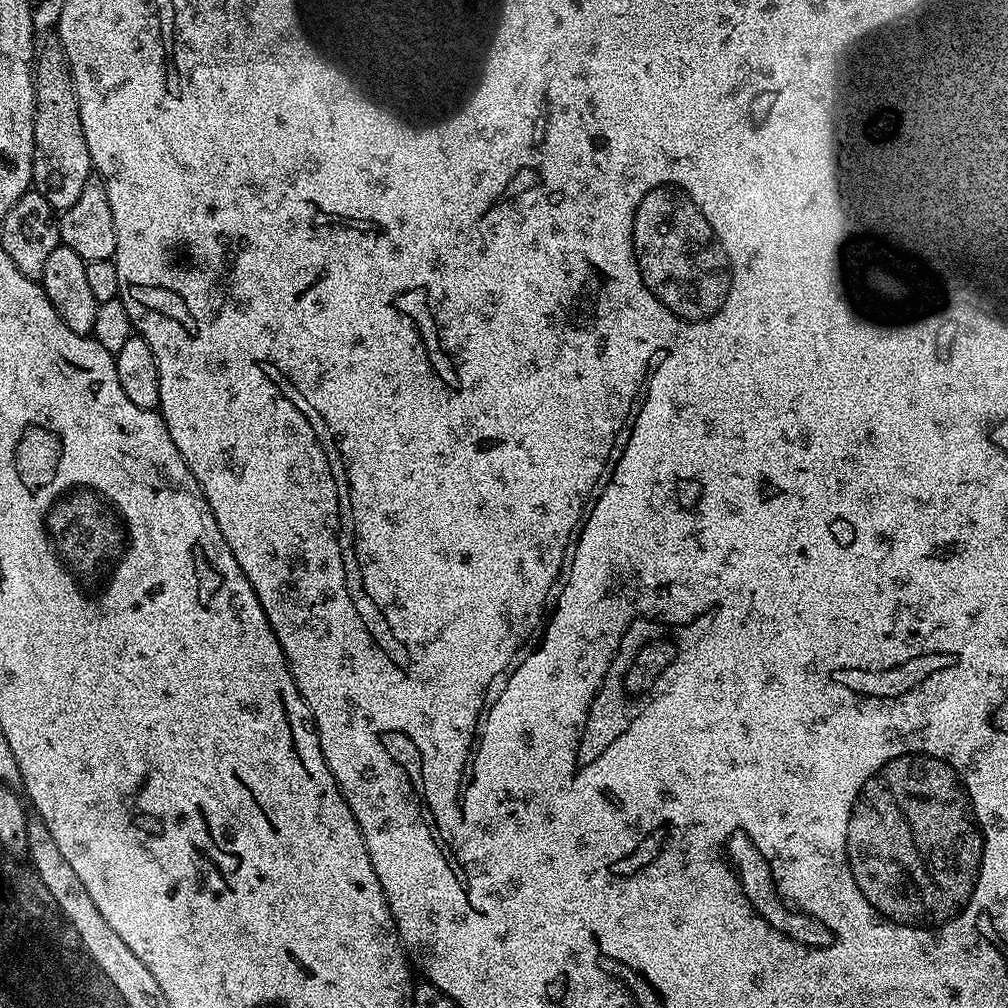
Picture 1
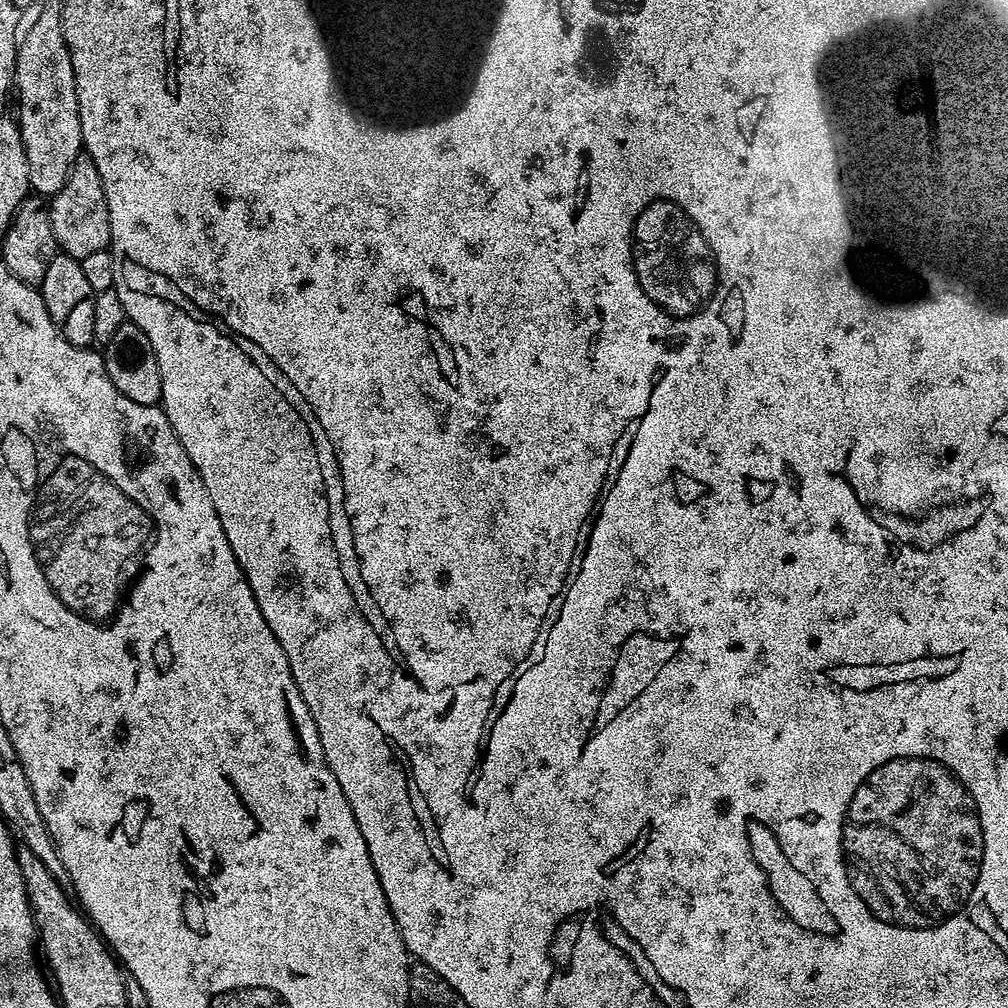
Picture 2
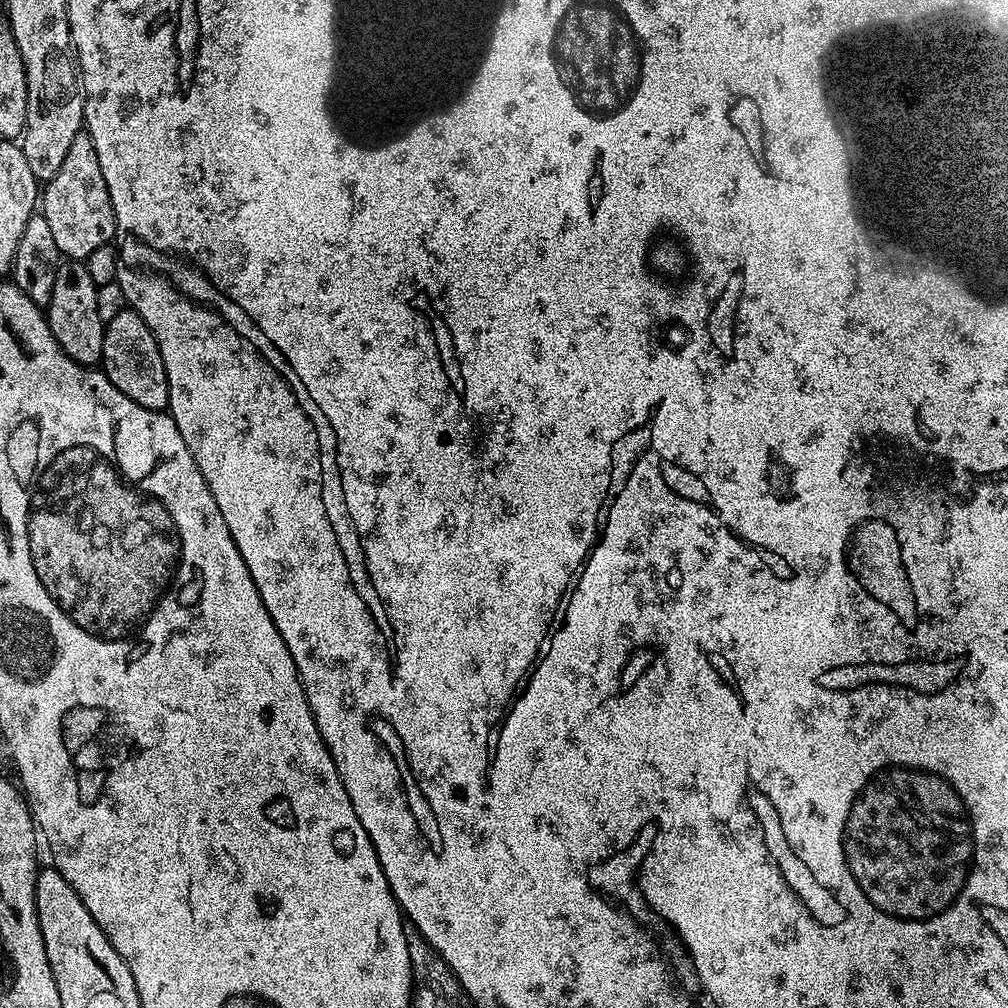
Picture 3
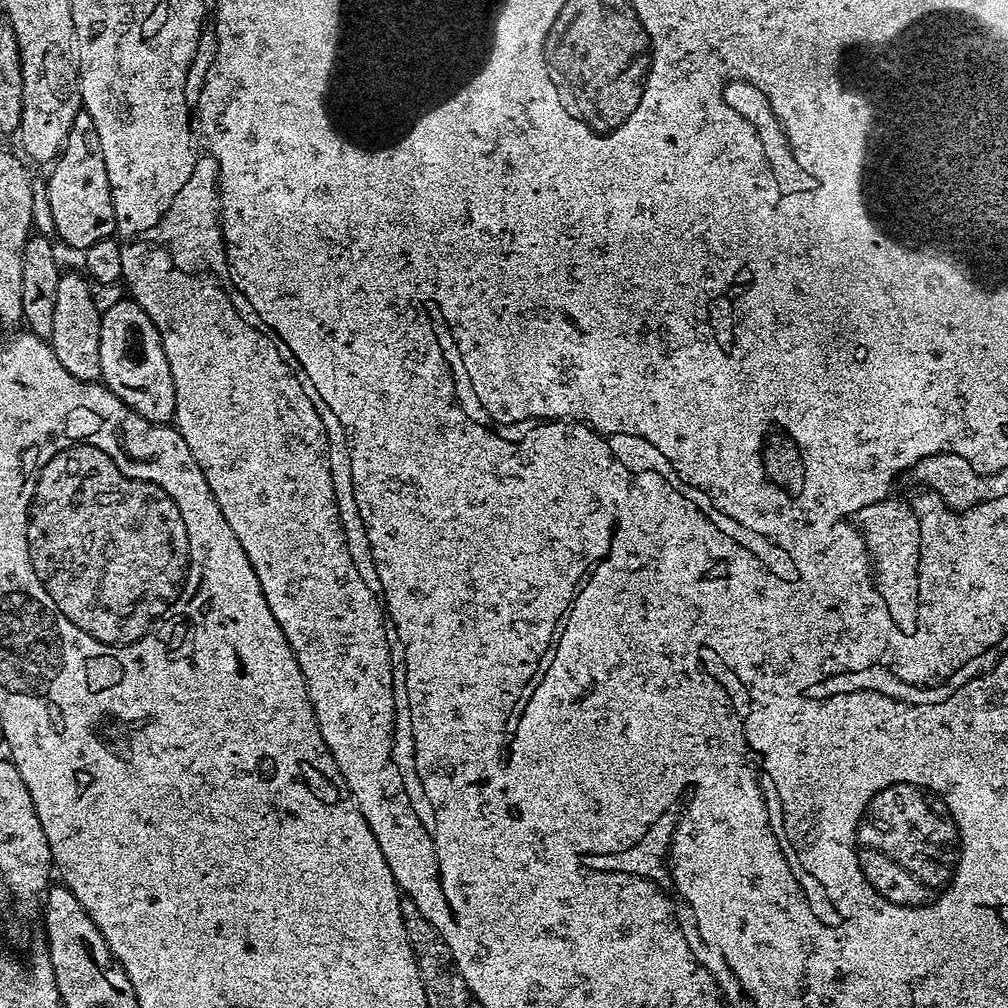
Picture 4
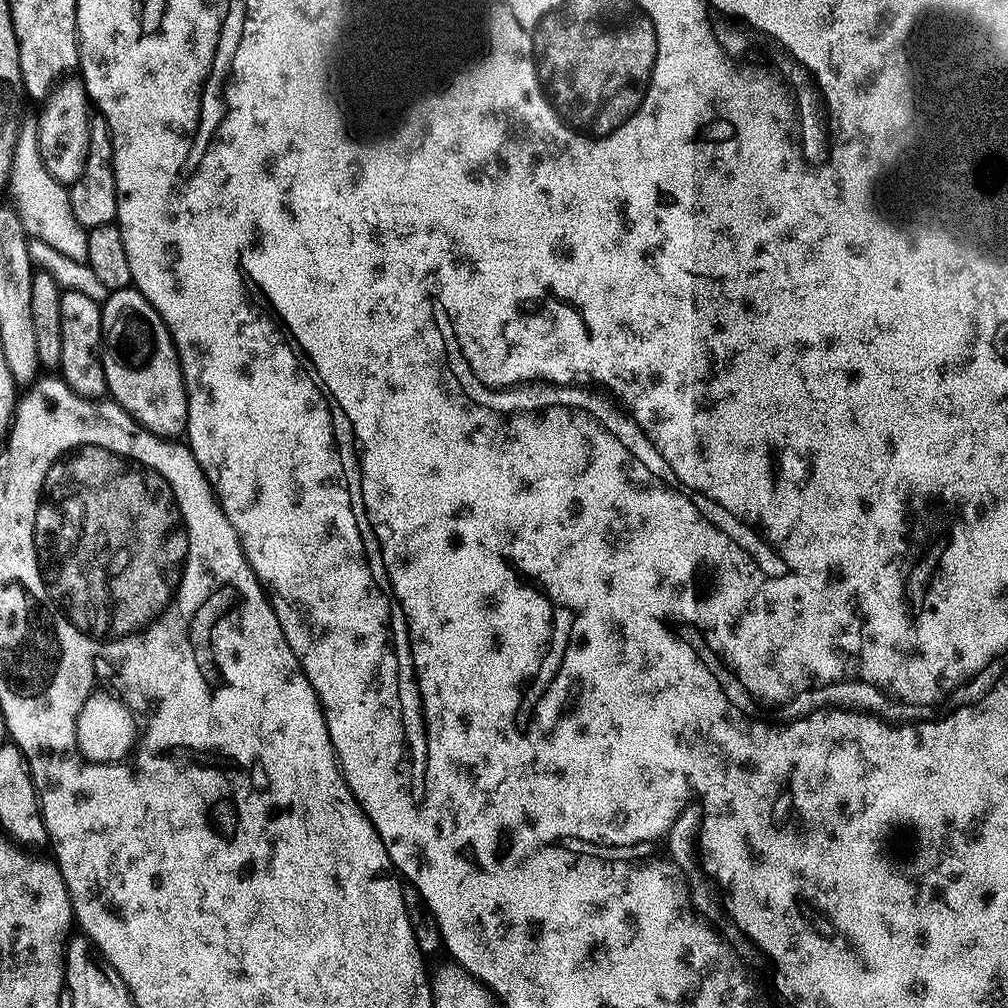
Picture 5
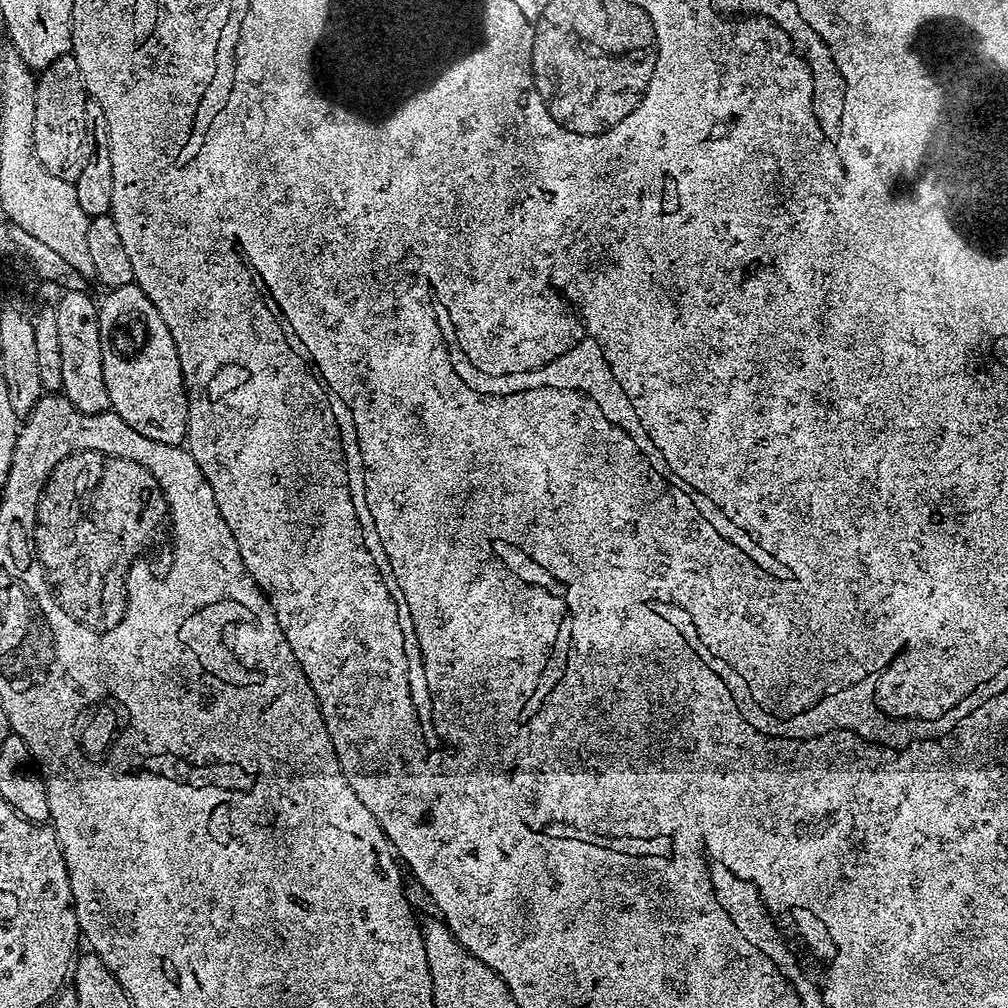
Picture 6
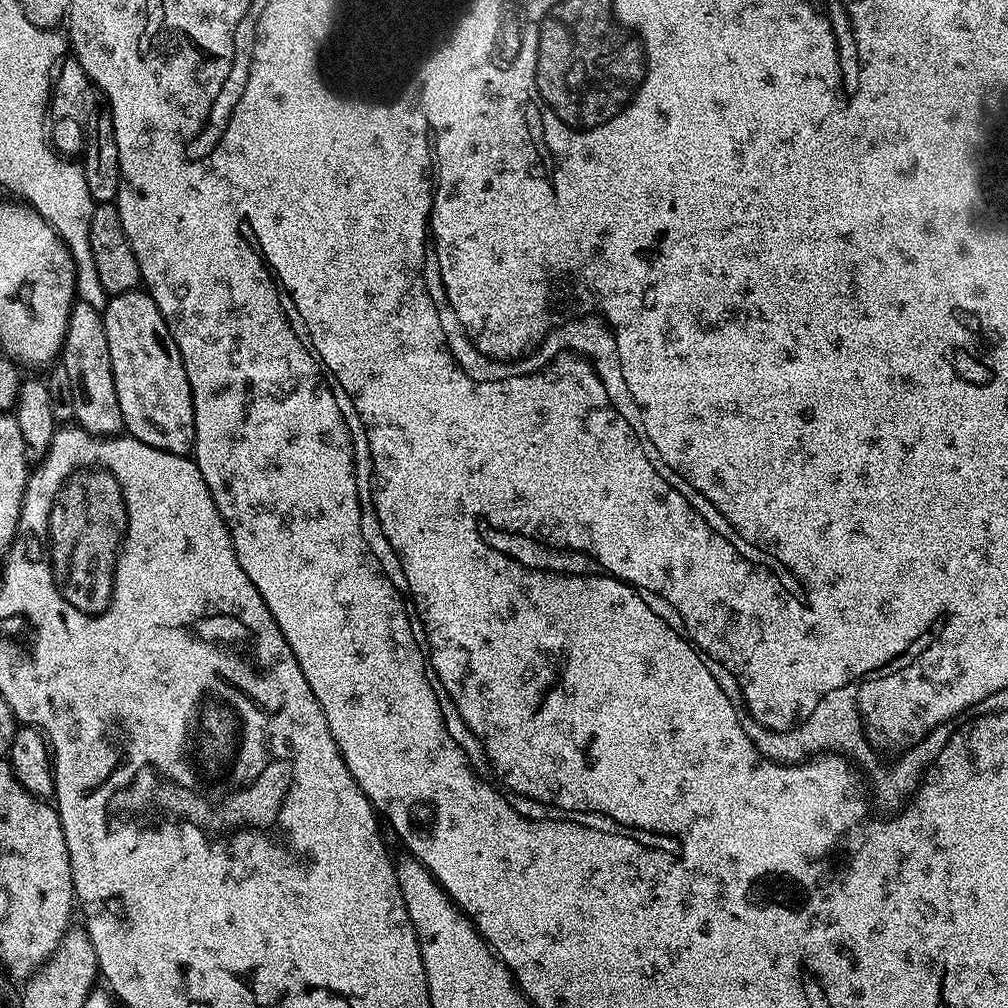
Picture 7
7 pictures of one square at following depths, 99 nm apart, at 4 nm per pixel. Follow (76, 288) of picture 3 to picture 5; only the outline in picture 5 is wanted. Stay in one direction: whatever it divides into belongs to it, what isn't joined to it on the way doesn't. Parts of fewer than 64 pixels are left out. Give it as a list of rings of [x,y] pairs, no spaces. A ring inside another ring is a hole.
[[[61,291],[62,298],[62,358],[58,369],[64,383],[68,384],[79,396],[100,398],[107,393],[108,383],[104,373],[102,359],[102,326],[101,305],[86,294]]]

